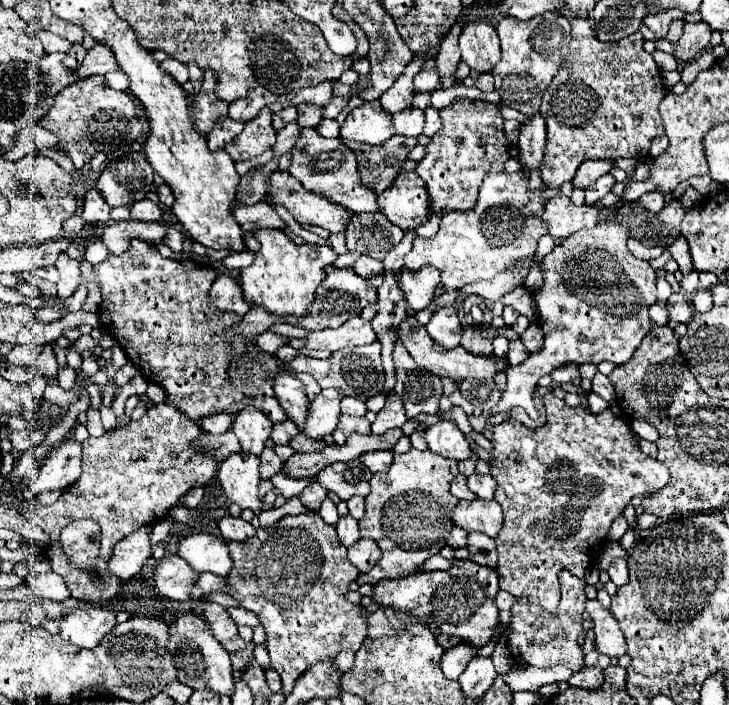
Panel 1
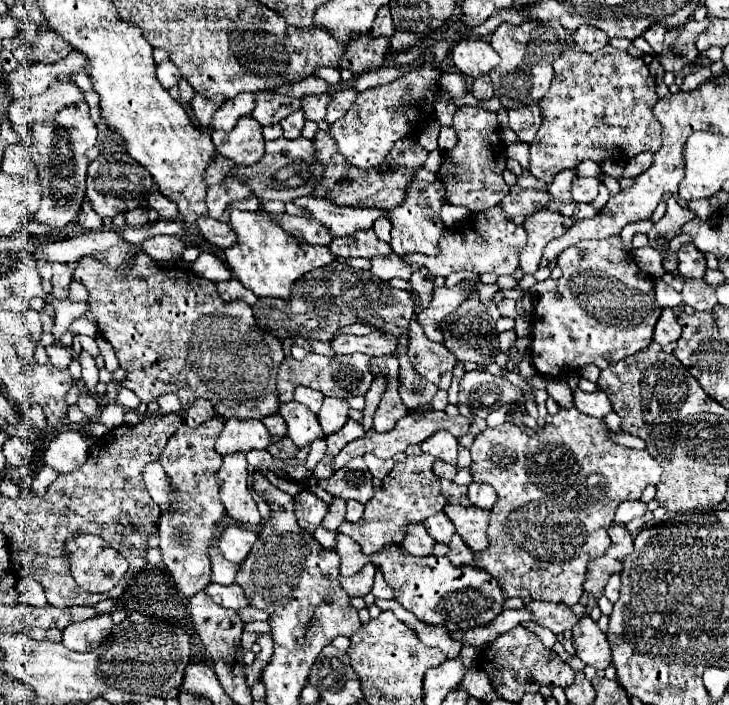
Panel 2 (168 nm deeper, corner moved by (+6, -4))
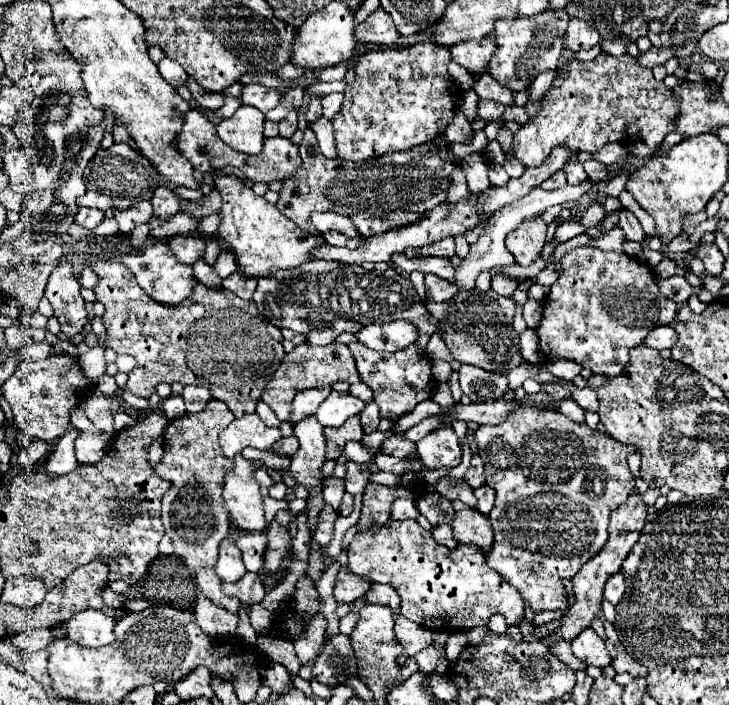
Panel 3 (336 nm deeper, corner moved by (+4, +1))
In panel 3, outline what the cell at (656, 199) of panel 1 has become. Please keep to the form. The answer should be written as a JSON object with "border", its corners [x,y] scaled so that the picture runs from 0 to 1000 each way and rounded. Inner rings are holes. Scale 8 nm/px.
{"border":[[[800,348],[778,356],[770,367],[770,376],[772,390],[756,404],[742,458],[734,467],[742,498],[750,509],[783,509],[813,529],[844,535],[860,515],[863,498],[879,489],[896,464],[904,458],[920,458],[929,450],[929,430],[907,416],[896,384],[885,373],[877,373],[857,359],[824,356],[822,350]]]}

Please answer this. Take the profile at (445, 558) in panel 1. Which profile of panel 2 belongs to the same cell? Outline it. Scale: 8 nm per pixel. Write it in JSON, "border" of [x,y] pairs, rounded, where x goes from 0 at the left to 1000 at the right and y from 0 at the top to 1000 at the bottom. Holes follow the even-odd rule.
{"border":[[[561,743],[556,769],[550,774],[564,789],[588,789],[594,783],[597,766],[586,757],[586,752],[578,743]]]}

